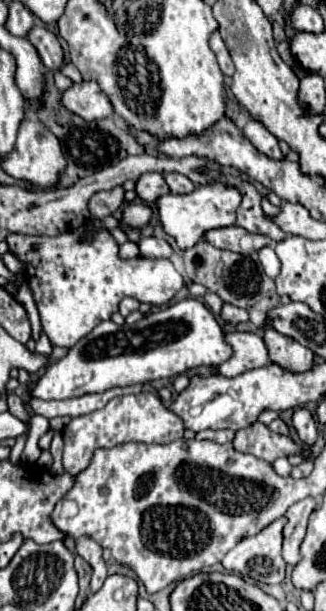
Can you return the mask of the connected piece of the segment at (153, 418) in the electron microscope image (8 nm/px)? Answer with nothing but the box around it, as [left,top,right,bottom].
[64,392,184,476]

